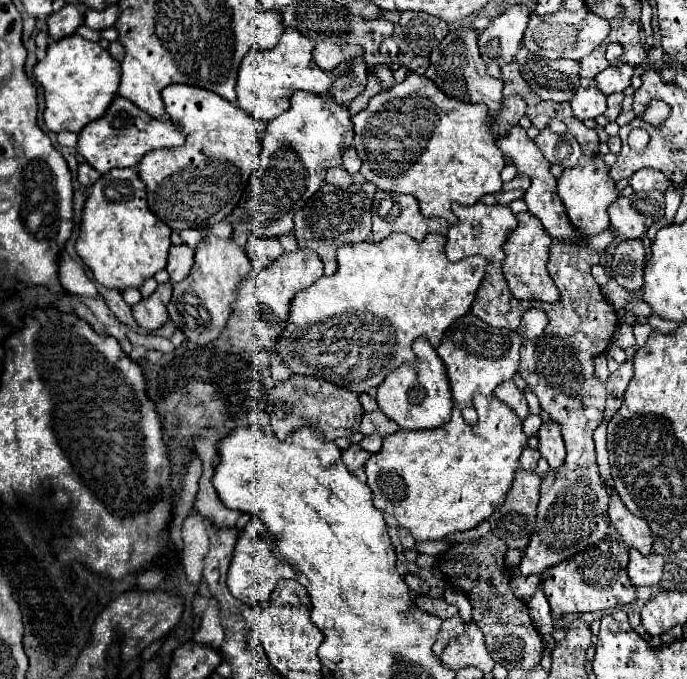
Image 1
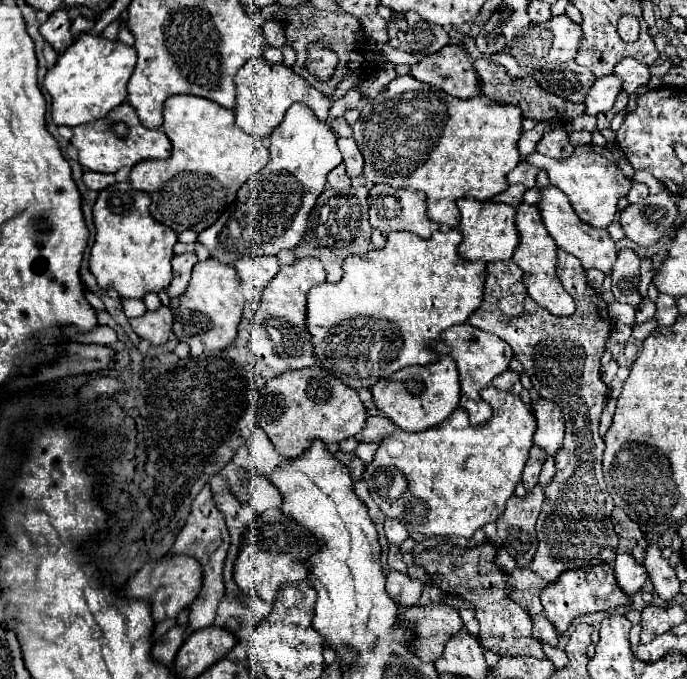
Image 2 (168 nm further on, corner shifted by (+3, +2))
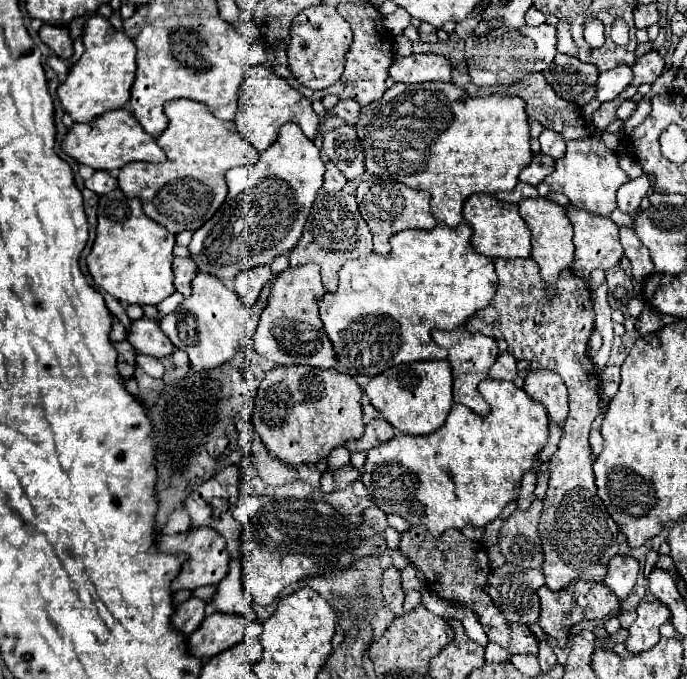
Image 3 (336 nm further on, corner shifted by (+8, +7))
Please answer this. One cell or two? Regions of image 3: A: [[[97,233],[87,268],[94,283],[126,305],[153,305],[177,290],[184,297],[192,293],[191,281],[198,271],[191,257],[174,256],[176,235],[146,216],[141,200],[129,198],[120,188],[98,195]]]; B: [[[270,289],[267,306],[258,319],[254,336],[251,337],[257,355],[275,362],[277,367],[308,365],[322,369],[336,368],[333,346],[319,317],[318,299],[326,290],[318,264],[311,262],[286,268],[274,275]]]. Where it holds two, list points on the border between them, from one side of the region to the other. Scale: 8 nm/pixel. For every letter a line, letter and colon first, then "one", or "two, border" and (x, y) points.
A: two, border (174, 256), (171, 261), (171, 270), (175, 290)
B: one

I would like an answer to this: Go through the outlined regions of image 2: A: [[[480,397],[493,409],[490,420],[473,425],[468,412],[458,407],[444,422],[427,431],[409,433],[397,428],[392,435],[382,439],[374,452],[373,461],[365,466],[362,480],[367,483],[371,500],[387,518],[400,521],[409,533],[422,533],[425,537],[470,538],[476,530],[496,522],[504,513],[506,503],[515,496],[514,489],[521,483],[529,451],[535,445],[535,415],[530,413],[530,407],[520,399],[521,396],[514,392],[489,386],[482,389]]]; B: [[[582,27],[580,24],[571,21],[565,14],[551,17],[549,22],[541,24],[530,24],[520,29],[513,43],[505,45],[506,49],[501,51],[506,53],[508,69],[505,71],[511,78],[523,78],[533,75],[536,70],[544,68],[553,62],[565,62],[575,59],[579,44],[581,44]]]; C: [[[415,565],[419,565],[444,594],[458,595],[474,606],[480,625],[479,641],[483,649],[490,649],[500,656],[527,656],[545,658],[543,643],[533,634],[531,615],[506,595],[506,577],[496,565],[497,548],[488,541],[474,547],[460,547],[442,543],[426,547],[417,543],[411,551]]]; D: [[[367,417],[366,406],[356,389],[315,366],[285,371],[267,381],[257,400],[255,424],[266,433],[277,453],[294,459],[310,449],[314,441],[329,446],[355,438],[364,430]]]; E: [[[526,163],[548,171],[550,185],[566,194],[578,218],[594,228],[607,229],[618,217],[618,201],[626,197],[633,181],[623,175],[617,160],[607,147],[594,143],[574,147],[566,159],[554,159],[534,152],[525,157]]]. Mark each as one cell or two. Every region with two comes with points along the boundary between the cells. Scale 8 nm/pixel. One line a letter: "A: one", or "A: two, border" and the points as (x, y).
A: one
B: one
C: one
D: one
E: one

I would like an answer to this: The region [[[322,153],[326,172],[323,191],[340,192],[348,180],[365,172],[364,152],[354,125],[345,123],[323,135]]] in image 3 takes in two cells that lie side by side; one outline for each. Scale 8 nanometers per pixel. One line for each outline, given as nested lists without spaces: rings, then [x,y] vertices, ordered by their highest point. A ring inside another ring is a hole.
[[[345,123],[323,135],[322,153],[348,180],[365,172],[364,152],[354,125]]]
[[[325,159],[324,163],[326,172],[322,190],[326,192],[340,192],[345,187],[345,184],[347,184],[347,179],[329,159]]]

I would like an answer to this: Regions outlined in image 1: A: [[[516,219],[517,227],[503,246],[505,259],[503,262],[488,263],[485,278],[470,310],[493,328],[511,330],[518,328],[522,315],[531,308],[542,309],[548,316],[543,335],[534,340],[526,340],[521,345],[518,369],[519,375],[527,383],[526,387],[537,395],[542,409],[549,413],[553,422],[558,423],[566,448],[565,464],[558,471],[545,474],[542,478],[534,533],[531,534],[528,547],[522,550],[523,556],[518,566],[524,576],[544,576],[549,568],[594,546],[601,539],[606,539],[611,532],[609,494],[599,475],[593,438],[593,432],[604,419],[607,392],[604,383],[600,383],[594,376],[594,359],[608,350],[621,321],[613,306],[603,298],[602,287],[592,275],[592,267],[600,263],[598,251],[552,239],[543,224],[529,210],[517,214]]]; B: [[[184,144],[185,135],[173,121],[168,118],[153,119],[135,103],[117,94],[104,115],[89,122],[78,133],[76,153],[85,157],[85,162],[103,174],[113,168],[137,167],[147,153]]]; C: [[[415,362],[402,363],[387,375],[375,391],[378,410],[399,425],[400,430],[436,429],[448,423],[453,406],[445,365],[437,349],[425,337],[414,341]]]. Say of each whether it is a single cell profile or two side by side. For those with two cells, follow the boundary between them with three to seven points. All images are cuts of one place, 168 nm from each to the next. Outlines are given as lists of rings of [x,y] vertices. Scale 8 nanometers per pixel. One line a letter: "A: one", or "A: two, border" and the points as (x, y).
A: two, border (553, 239), (545, 265), (560, 295), (556, 302), (513, 297), (502, 275), (502, 262)
B: one
C: one

